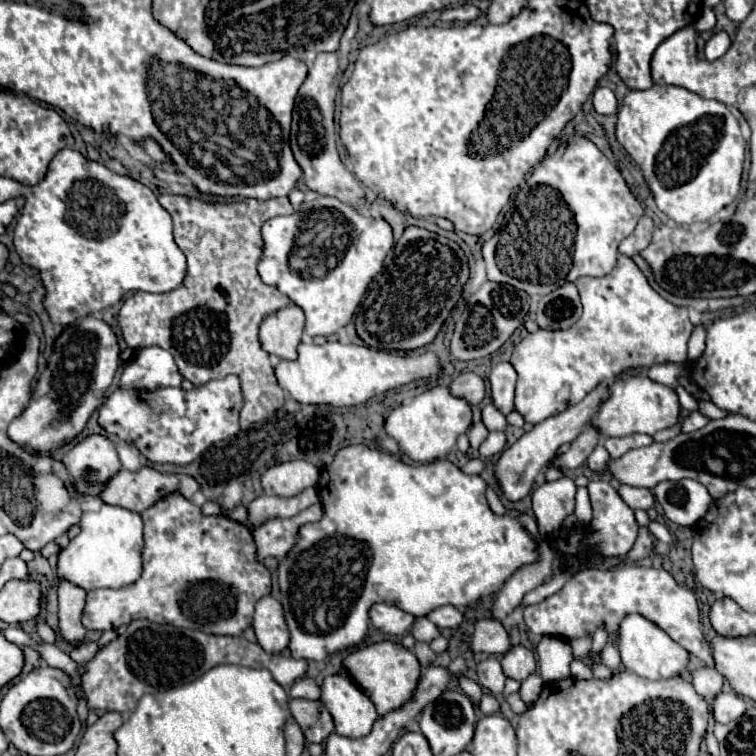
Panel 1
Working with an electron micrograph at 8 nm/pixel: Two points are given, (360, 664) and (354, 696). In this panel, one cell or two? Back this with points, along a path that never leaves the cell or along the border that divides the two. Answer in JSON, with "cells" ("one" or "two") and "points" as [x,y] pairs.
{"cells":"two","points":[[346,672],[372,700],[372,703],[376,706],[379,718]]}

